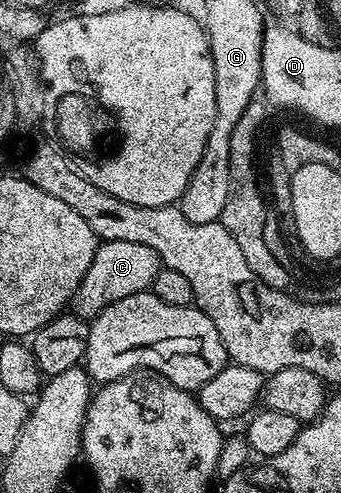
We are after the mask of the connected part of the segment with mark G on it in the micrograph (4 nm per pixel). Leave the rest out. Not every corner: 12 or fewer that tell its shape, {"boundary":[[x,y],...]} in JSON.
{"boundary":[[209,26],[216,113],[178,206],[217,222],[230,134],[262,88],[256,36]]}

